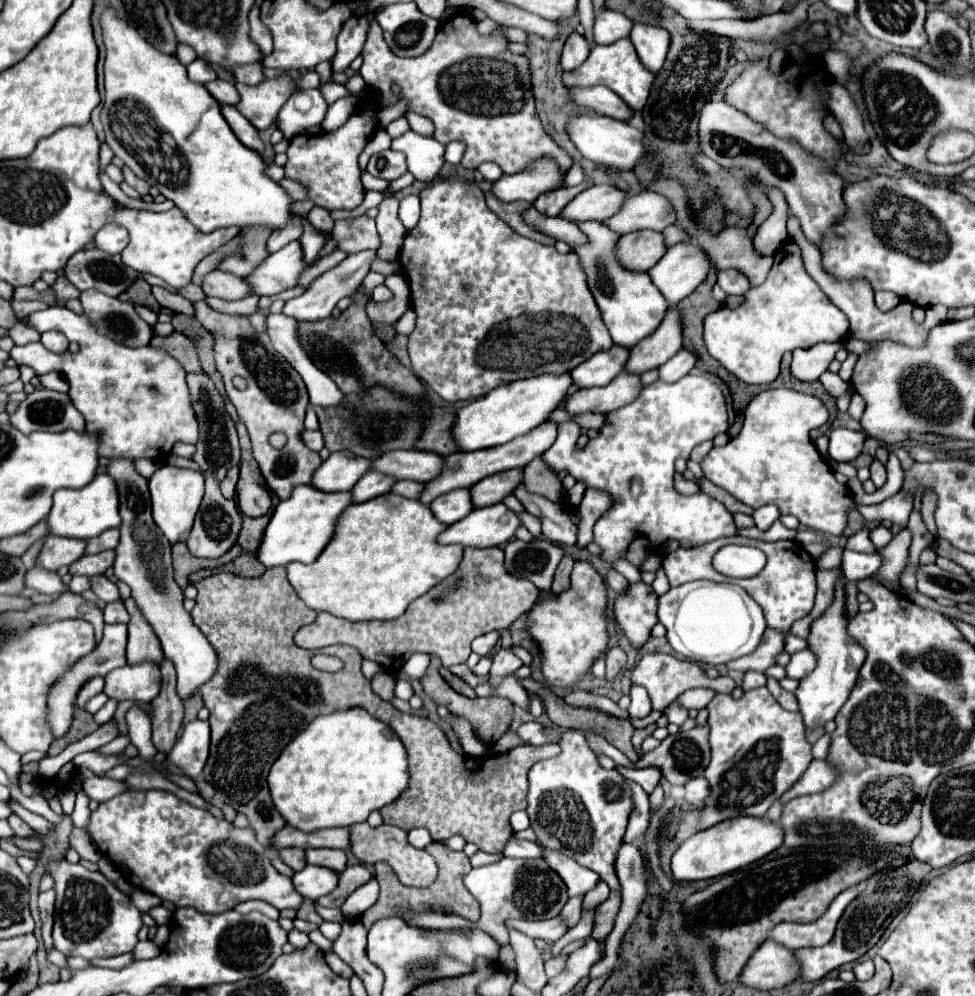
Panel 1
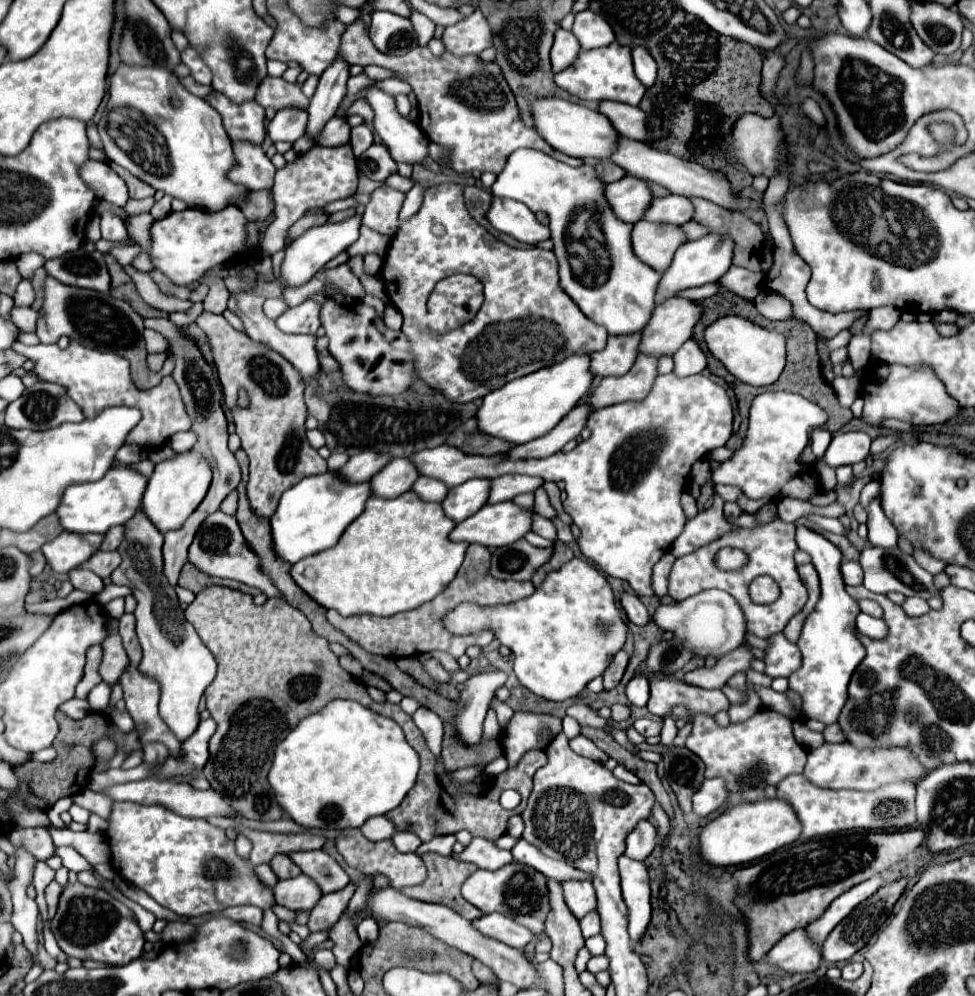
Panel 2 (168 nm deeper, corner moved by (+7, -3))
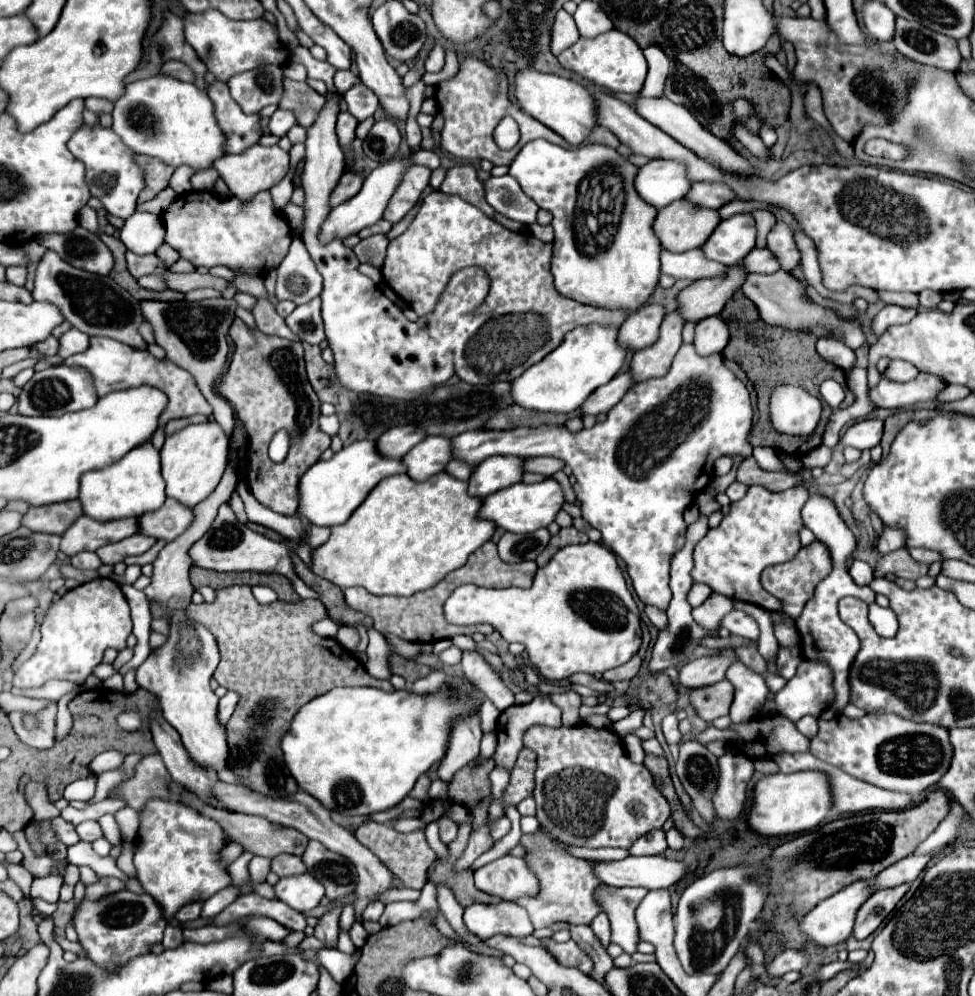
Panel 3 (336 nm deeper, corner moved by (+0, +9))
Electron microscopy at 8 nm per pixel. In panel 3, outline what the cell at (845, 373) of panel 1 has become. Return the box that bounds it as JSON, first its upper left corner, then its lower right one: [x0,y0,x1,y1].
[871,305,917,335]

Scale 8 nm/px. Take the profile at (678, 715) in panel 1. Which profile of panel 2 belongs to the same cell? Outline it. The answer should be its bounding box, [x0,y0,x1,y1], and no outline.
[660,717,678,745]

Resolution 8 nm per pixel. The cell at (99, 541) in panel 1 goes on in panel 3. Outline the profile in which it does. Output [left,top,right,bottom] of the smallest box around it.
[139,499,195,541]

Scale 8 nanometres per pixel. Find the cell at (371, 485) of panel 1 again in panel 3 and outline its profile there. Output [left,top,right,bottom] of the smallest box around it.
[403,437,453,481]

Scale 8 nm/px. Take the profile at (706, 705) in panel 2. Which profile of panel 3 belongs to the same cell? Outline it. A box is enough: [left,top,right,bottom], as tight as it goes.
[691,679,733,721]

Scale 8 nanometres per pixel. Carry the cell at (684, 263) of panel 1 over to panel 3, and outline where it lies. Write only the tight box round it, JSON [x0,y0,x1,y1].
[701,213,757,267]

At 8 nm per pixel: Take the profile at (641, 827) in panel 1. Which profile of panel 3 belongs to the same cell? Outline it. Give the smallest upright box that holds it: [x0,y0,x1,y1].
[629,829,667,857]

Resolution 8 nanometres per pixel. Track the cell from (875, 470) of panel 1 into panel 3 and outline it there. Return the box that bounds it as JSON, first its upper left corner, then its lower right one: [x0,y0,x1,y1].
[877,527,905,555]

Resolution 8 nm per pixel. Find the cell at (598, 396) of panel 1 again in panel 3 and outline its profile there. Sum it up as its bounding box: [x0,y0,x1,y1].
[631,309,687,383]

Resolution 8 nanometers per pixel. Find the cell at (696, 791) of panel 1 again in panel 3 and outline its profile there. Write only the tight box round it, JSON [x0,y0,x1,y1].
[713,749,753,819]

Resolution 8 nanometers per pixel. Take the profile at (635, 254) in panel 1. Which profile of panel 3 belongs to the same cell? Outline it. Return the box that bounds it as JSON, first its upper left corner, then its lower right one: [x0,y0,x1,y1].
[655,199,721,253]

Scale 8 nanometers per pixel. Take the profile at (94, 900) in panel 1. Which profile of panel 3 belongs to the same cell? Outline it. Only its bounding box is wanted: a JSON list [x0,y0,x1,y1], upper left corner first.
[73,891,167,969]

